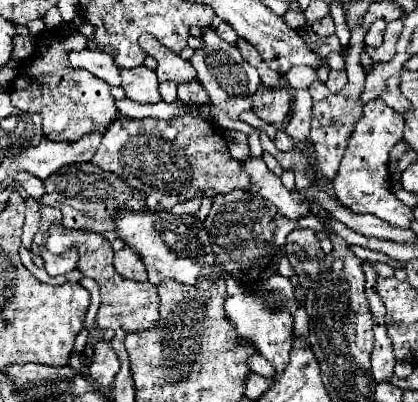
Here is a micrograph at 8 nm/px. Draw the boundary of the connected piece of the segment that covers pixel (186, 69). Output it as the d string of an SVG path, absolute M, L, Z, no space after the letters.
M143 34L139 38L139 44L141 48L153 56L157 60L157 76L159 76L159 82L165 82L165 80L173 80L177 84L181 82L191 82L195 80L195 68L191 66L191 62L183 60L179 54L175 54L173 50L165 48L161 42L157 42L151 34Z

